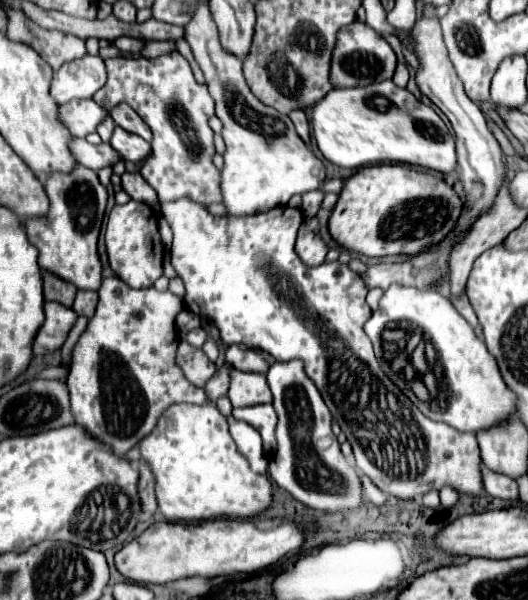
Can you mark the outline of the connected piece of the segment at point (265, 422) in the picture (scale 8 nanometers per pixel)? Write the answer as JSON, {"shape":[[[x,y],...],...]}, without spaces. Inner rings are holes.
{"shape":[[[258,404],[258,406],[246,406],[246,408],[234,408],[232,416],[236,420],[248,422],[250,426],[254,426],[264,442],[264,452],[266,456],[272,456],[276,452],[276,436],[274,436],[274,428],[276,428],[276,412],[272,404]]]}

